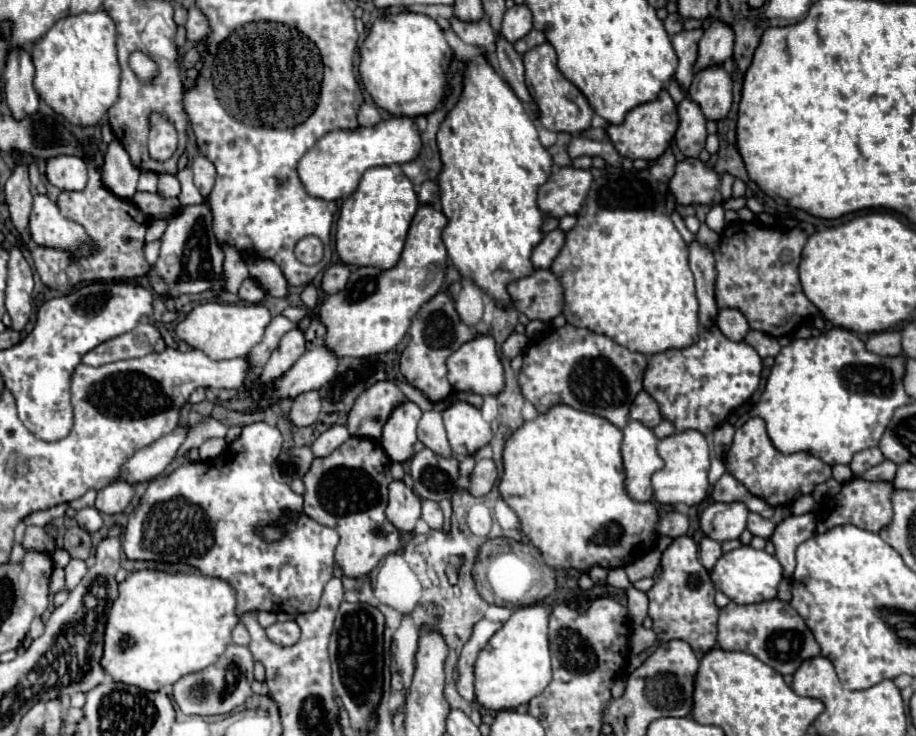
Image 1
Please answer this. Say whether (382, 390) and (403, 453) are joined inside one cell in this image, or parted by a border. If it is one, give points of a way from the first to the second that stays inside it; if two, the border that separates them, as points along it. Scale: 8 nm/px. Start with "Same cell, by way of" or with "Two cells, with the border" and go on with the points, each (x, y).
Two cells, with the border (380, 442), (383, 425), (386, 424), (391, 411), (407, 400)

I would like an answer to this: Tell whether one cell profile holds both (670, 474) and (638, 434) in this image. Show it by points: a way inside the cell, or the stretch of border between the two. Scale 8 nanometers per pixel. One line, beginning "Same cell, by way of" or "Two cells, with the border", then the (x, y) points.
Two cells, with the border (654, 498), (651, 477), (655, 471), (659, 471), (659, 469), (664, 467), (663, 458), (659, 457), (658, 454), (658, 440)

